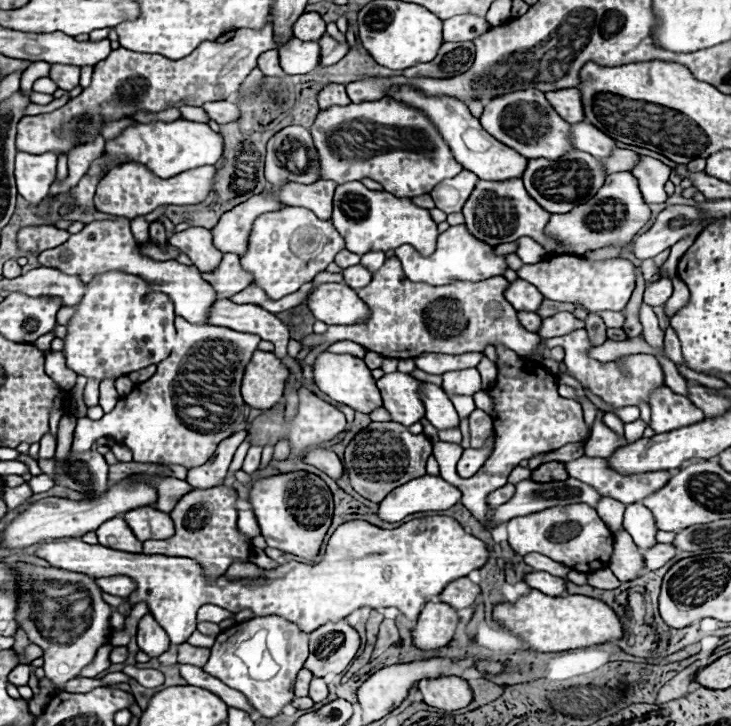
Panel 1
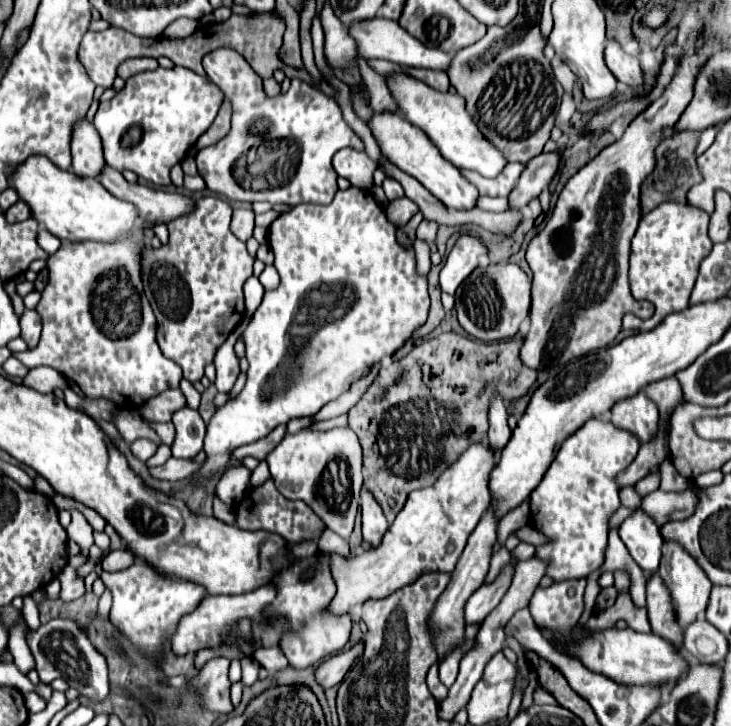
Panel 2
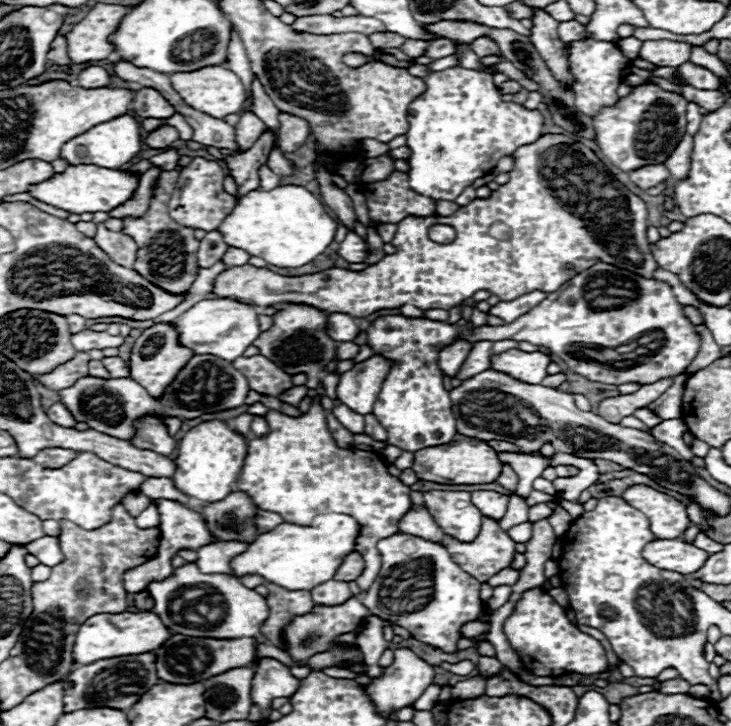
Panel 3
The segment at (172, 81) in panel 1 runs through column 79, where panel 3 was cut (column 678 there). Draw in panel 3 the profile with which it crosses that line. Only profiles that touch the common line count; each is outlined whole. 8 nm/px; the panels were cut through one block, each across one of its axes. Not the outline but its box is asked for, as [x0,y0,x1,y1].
[594,82,686,172]

